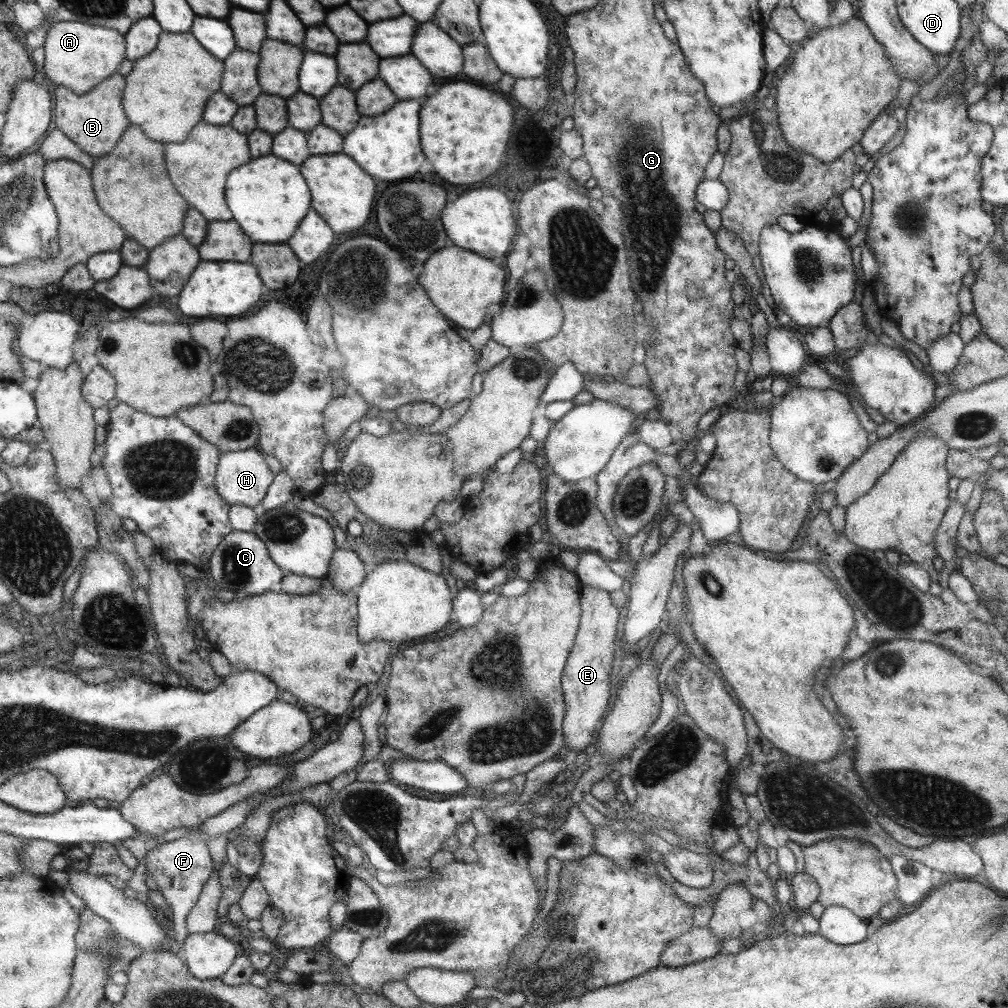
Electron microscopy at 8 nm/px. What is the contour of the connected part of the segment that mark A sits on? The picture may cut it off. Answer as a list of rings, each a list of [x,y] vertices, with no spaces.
[[[53,22],[45,42],[43,70],[52,82],[84,95],[108,79],[127,58],[125,36],[118,30],[84,22]]]

